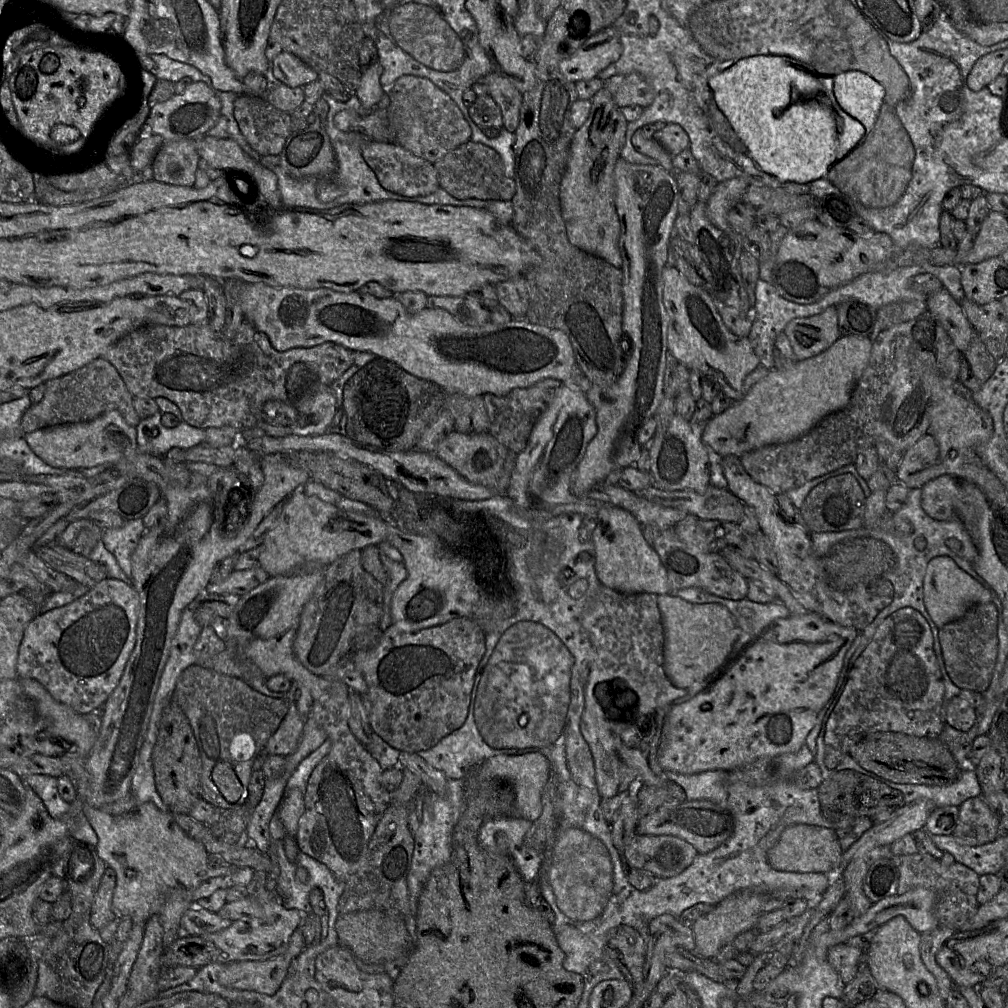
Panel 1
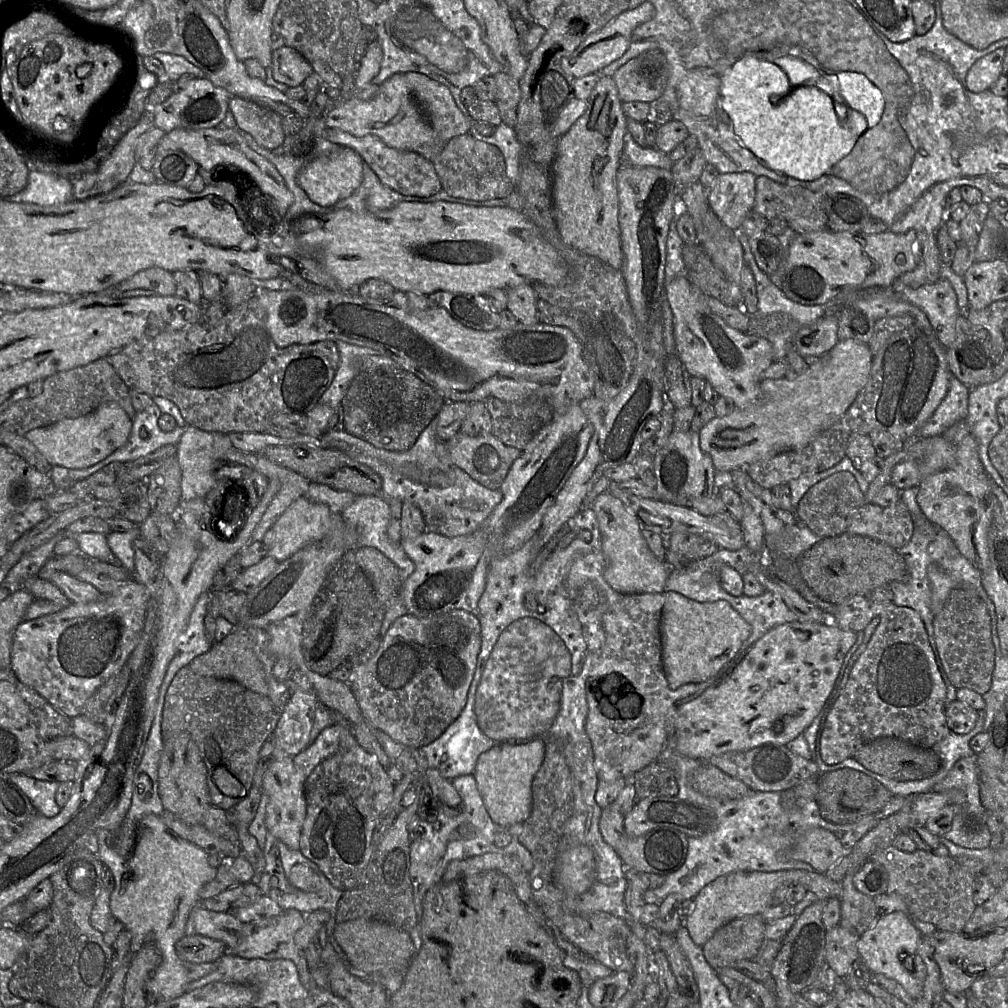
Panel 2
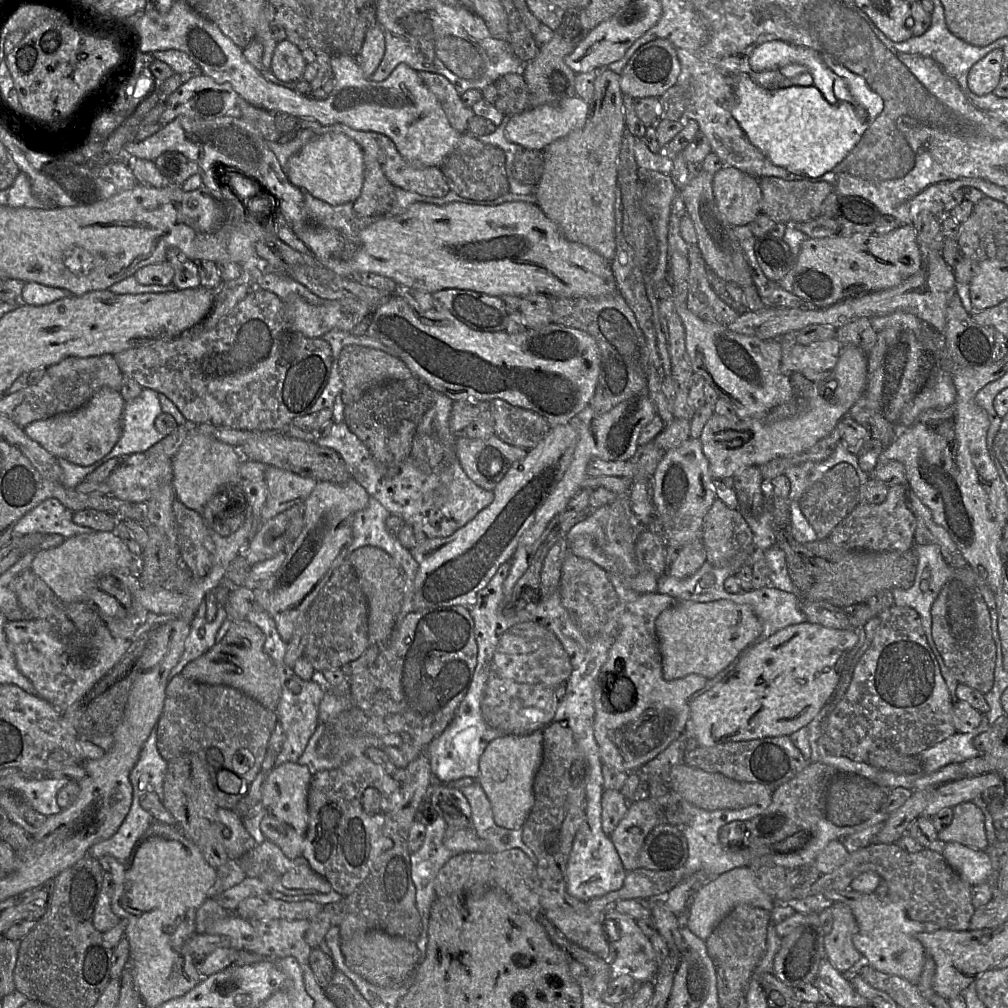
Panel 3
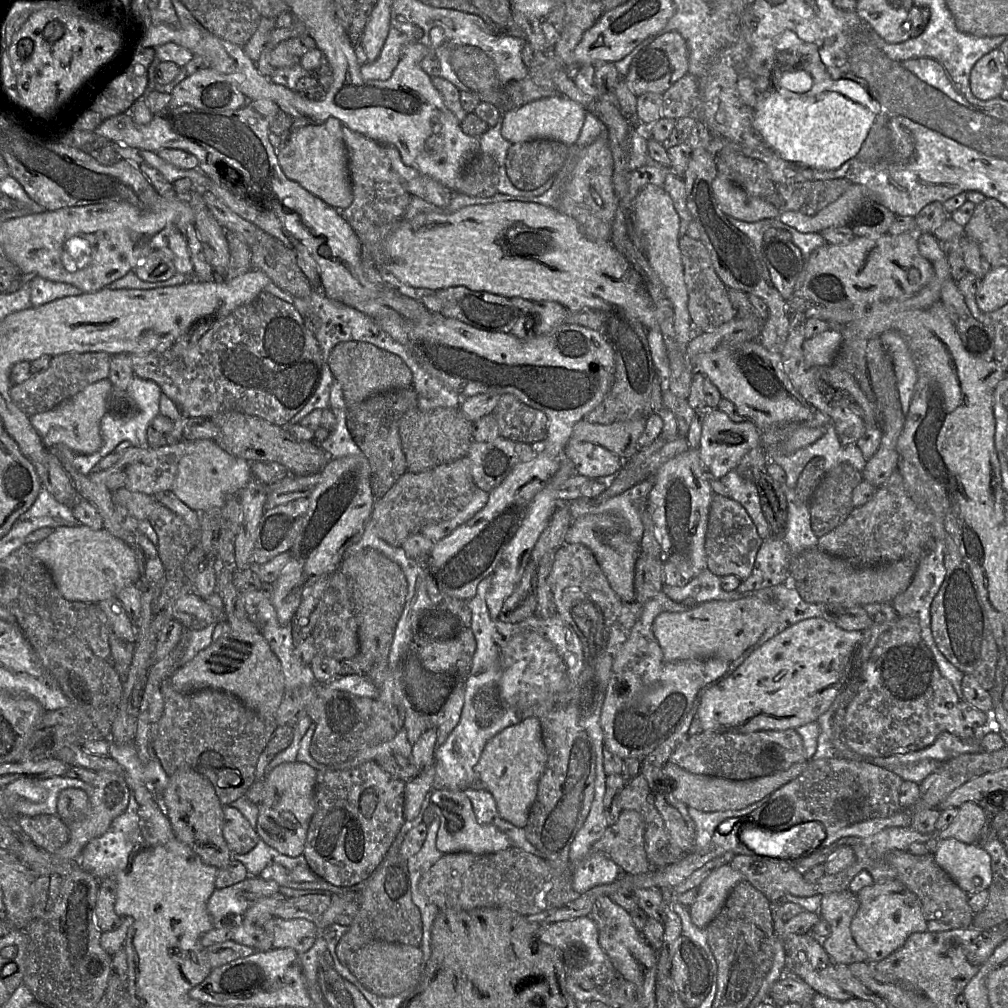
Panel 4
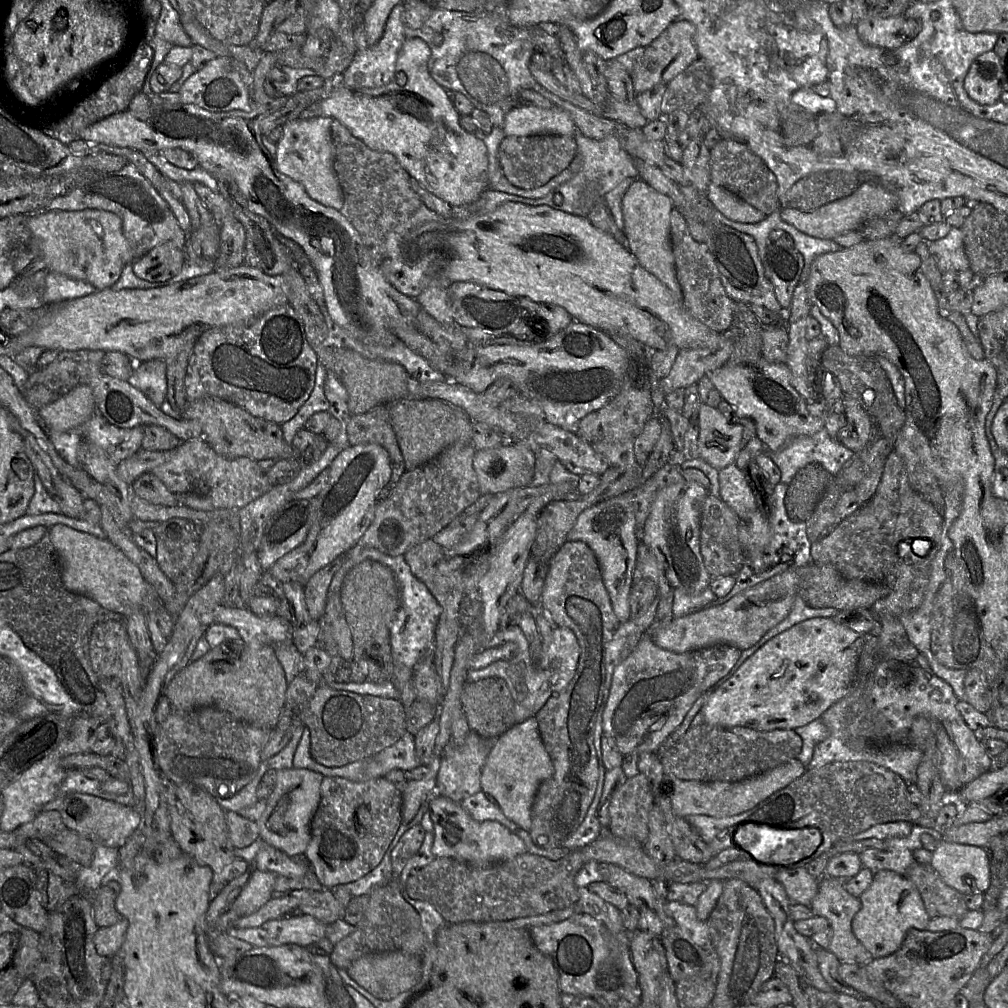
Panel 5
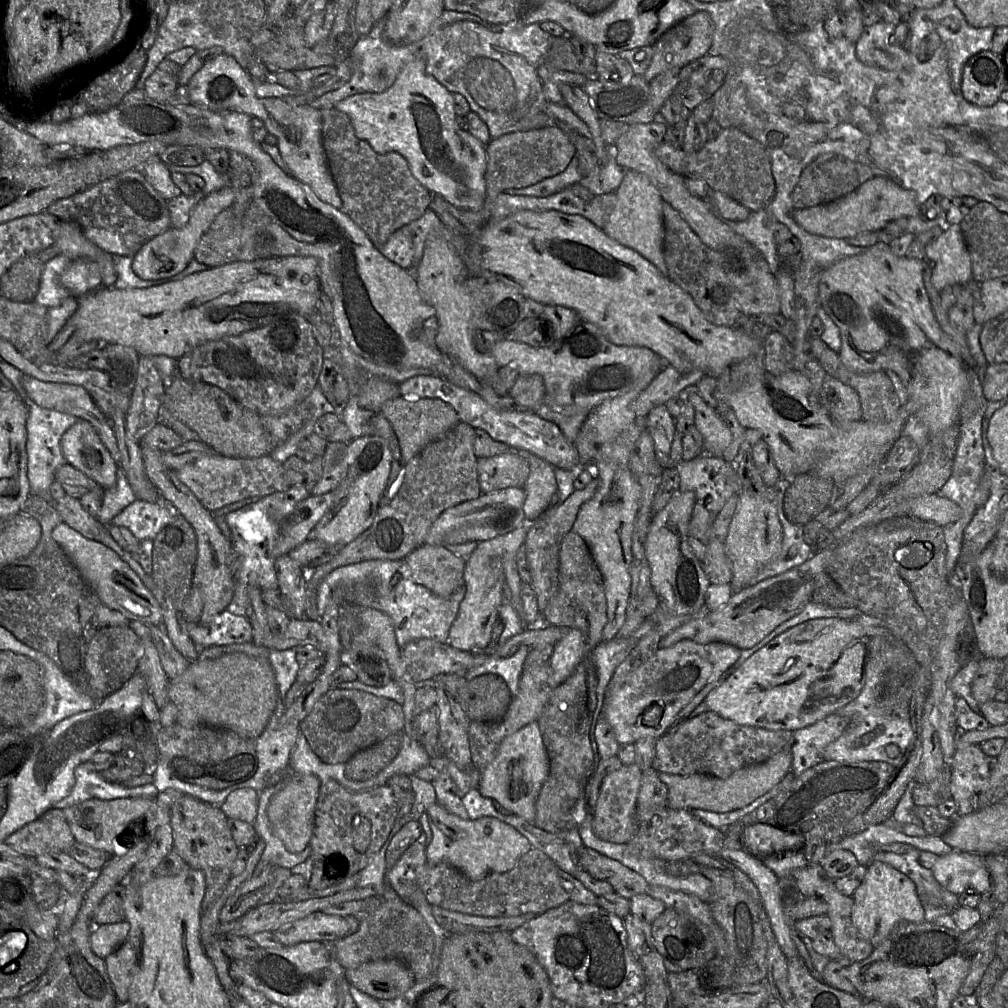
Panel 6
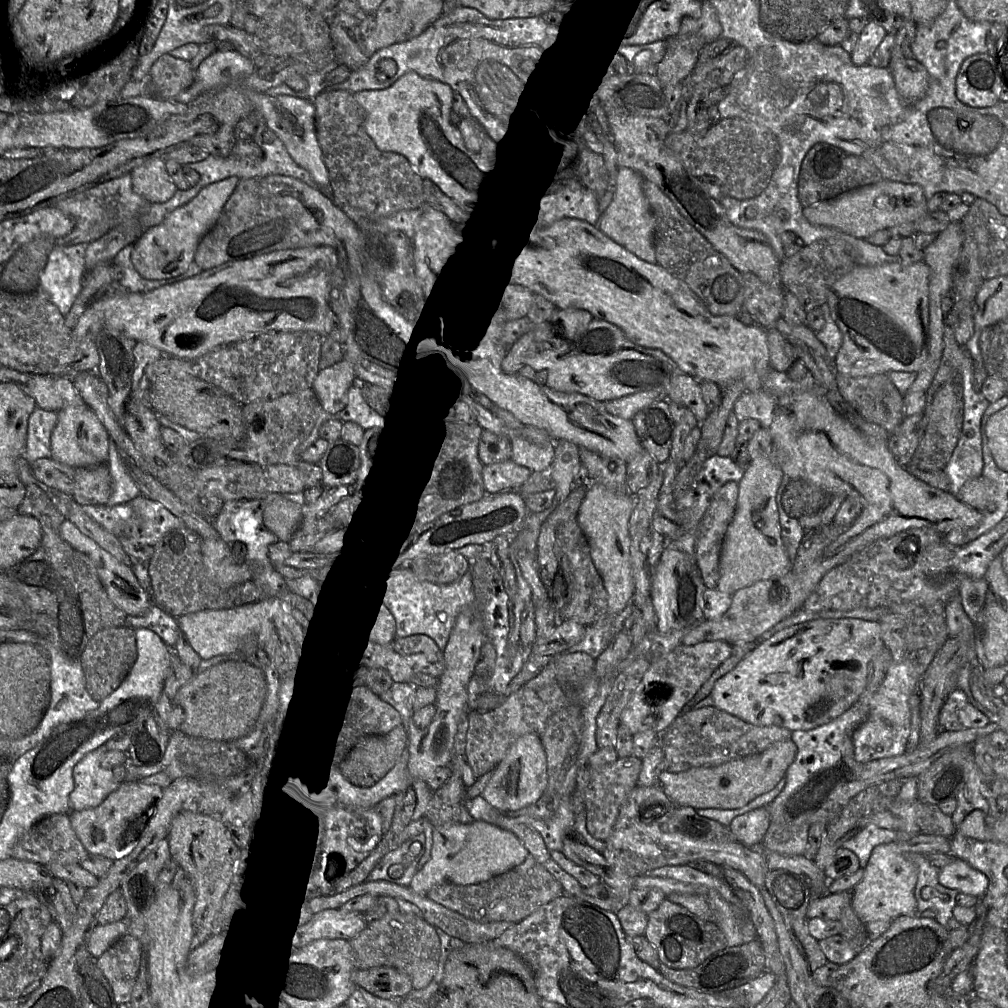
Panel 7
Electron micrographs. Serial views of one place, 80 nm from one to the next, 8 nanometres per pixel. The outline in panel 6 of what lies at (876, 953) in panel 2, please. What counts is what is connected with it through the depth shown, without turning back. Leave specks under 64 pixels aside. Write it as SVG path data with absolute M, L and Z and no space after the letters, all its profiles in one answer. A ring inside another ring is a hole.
M880 861L869 864L865 878L852 898L852 923L874 948L885 941L899 923L925 922L924 908L917 895L915 883L901 871Z

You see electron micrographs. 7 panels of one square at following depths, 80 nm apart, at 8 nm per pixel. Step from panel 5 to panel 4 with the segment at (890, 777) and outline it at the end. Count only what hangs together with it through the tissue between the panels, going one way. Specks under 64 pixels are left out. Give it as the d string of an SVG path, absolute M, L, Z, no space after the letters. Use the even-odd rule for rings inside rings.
M824 758L810 760L807 769L794 780L774 791L768 802L755 809L749 815L737 819L745 819L735 823L753 825L750 830L781 832L806 822L829 822L833 828L845 828L850 825L875 818L887 818L902 810L899 802L900 788L903 779L897 774L865 761L844 758Z

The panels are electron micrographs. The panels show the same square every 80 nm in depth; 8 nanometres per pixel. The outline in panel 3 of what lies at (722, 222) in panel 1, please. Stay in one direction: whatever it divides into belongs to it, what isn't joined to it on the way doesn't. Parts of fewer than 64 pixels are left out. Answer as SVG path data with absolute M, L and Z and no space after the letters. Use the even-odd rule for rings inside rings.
M722 166L713 176L712 187L720 212L732 226L748 225L761 213L759 178Z

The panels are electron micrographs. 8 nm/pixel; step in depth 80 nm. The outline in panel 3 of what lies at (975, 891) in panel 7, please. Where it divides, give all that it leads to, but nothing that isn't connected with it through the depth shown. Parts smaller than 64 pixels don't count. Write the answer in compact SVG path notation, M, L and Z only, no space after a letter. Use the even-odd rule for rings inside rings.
M948 842L942 856L971 886L987 882L991 860L985 850L977 850L957 842Z

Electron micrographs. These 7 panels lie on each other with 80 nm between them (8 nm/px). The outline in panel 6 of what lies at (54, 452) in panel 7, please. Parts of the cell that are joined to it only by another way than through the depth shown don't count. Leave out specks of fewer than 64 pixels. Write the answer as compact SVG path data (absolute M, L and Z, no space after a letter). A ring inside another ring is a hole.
M87 420L75 422L62 436L61 449L68 464L95 480L101 487L113 487L118 465Z

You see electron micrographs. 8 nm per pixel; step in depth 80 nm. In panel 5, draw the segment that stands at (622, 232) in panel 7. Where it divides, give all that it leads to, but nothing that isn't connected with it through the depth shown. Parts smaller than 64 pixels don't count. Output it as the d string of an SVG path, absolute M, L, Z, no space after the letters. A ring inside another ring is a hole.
M637 177L622 199L623 232L626 247L636 256L639 263L657 277L678 301L683 302L683 291L676 277L670 240L670 216L673 209L673 202L668 196Z

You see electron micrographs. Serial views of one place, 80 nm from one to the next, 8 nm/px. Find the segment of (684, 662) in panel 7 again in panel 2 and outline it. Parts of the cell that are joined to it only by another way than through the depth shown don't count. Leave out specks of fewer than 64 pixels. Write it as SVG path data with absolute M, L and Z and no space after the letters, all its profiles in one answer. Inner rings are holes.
M608 584L601 588L606 592L608 599L608 608L603 615L606 638L601 657L586 683L588 714L585 730L592 744L594 768L598 779L631 780L637 771L657 760L668 745L672 723L676 720L677 701L696 693L698 683L686 683L677 689L671 689L666 680L660 635L661 611L665 603L663 592L622 594Z

